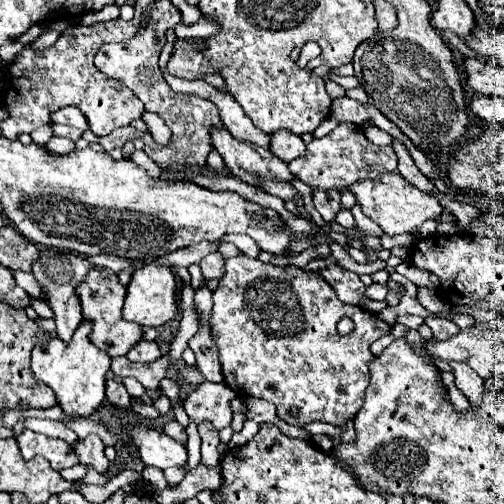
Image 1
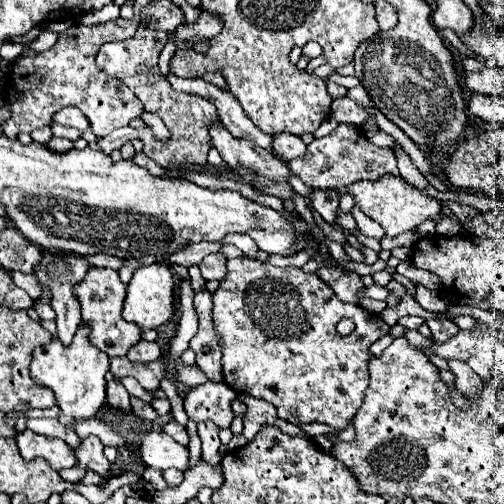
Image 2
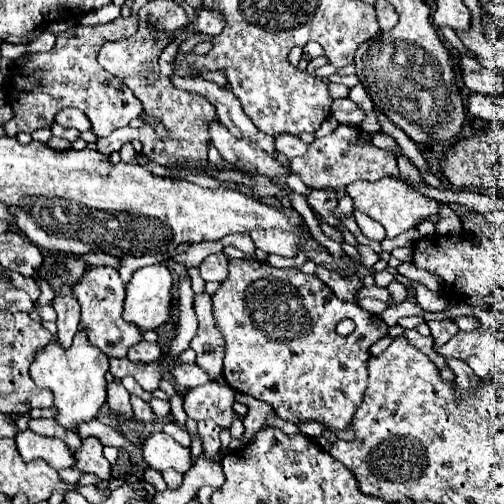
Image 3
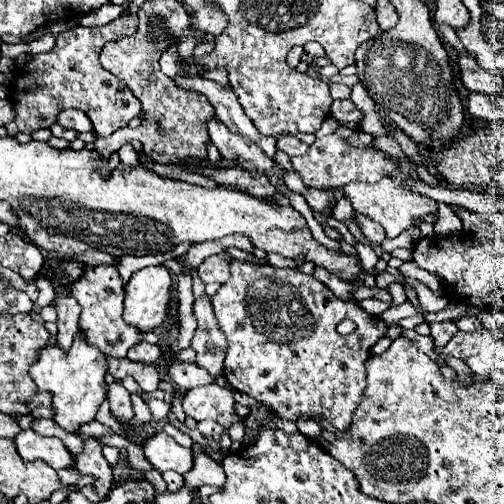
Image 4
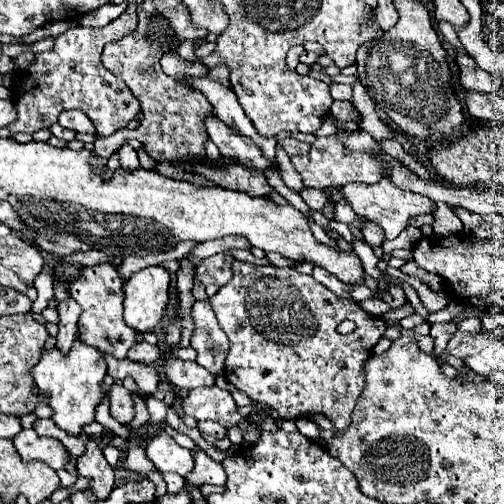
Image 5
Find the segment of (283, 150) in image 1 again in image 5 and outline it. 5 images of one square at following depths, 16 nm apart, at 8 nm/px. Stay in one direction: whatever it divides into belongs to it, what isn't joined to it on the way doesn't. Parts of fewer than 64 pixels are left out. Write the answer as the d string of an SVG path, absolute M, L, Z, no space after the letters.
M292 136L282 138L282 140L278 142L278 146L284 148L284 152L286 152L290 158L292 158L292 156L302 156L304 152L310 150L310 144L304 144L304 142L300 142L300 140L292 138Z

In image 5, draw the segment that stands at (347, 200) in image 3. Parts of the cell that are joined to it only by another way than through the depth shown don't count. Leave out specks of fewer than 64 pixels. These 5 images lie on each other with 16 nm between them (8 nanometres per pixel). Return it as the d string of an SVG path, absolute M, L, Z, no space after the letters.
M340 200L335 206L335 219L345 224L352 224L362 231L363 225L353 212L351 206L344 200Z

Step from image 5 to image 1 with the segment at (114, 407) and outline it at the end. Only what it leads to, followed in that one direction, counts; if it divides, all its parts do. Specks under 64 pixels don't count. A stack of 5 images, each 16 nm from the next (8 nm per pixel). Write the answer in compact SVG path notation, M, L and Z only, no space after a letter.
M116 380L106 382L106 400L110 404L130 408L130 394L128 394L128 390L126 390L126 386L122 382L116 382Z

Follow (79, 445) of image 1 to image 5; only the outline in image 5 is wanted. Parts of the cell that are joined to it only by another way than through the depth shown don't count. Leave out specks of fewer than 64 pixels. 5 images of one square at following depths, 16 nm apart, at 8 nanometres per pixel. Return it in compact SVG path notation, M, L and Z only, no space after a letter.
M88 438L86 450L82 456L78 456L76 468L78 468L80 476L92 478L90 488L94 490L94 494L100 500L108 498L108 494L112 492L112 486L114 486L114 472L112 472L110 464L106 462L106 458L102 456L102 448L98 446L98 442L94 438Z

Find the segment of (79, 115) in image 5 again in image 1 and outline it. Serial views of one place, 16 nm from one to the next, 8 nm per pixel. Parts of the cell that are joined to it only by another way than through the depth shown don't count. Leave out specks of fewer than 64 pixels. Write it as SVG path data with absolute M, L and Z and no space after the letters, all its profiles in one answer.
M64 106L60 110L56 110L56 114L52 114L52 122L54 124L66 124L66 126L74 126L78 130L86 130L88 128L88 120L84 118L84 114L74 108L74 106Z

